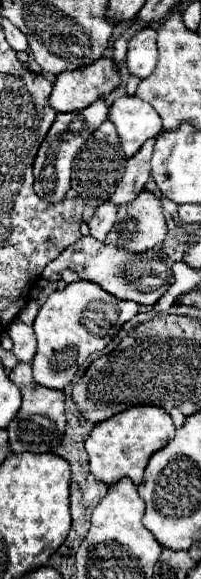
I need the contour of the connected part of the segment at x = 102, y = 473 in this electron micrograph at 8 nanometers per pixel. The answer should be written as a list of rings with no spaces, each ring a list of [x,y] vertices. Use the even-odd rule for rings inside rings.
[[[147,405],[125,409],[125,413],[119,413],[109,421],[97,423],[89,433],[85,441],[85,449],[89,453],[91,473],[107,485],[117,483],[121,477],[129,477],[135,485],[139,485],[149,457],[155,451],[163,449],[173,437],[175,437],[175,425],[165,409],[147,407]]]

